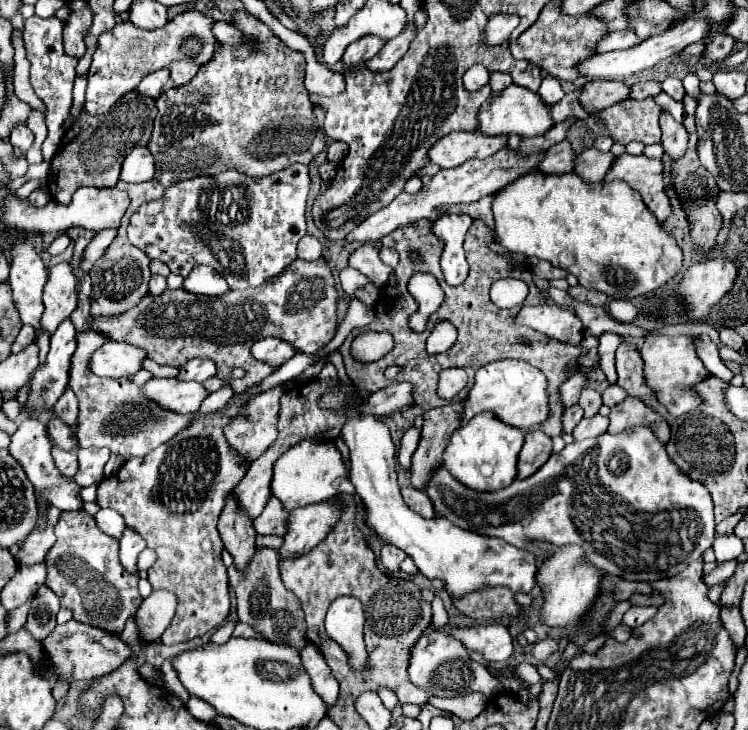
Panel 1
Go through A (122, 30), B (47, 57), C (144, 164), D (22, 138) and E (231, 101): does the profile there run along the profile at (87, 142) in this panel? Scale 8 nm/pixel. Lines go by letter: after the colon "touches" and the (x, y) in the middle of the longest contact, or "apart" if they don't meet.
A: touches (110, 108)
B: touches (59, 144)
C: touches (125, 157)
D: apart
E: touches (153, 122)

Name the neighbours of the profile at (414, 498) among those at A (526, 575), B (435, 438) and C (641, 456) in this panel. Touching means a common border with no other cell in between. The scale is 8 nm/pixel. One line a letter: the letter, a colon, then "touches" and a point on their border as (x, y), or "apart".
A: touches (411, 509)
B: touches (417, 488)
C: touches (430, 500)

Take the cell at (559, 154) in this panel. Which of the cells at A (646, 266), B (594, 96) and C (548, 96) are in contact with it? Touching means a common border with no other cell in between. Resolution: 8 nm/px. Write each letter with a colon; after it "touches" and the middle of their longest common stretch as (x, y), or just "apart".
A: touches (552, 174)
B: apart
C: apart

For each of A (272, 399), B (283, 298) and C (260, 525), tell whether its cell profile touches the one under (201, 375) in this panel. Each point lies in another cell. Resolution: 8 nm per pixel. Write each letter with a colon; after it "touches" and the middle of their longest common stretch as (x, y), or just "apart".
A: apart
B: touches (203, 358)
C: apart

